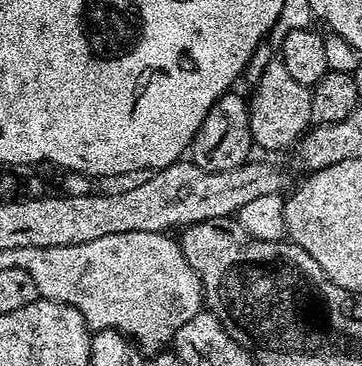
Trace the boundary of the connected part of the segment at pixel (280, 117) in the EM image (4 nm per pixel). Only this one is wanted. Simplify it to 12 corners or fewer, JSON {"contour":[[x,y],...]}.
{"contour":[[281,61],[250,96],[256,148],[294,148],[312,126],[311,92]]}

